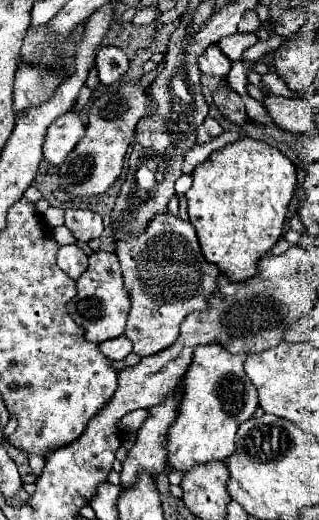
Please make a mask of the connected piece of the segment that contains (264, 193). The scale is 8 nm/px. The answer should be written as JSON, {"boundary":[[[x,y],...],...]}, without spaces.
{"boundary":[[[241,138],[211,152],[191,176],[193,186],[185,194],[189,222],[197,230],[205,260],[217,264],[231,280],[247,280],[257,272],[259,258],[275,246],[283,232],[287,206],[297,186],[293,162],[267,142]]]}

